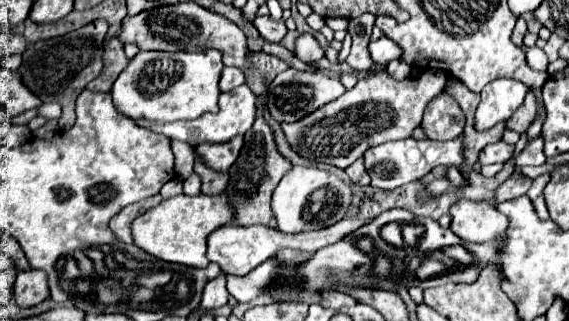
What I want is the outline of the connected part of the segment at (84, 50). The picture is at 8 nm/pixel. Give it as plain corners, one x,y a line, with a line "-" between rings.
97,19
77,31
71,31
61,37
53,37
47,41
37,41
29,45
23,53
23,63
19,67
23,83
43,101
57,101
63,105
63,117
58,120
58,129
67,130
75,123
75,99
85,89
89,81
93,81
101,73
101,55
103,41
107,35
109,23
105,19

